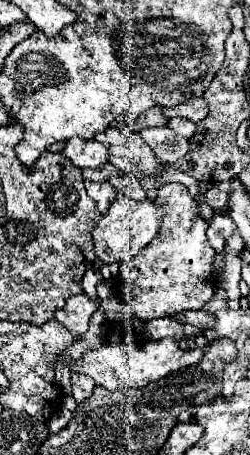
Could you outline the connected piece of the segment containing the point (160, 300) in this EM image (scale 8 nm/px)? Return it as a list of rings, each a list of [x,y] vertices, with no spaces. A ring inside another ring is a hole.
[[[166,184],[158,190],[156,202],[164,202],[166,208],[160,234],[136,258],[120,264],[120,276],[126,282],[124,300],[144,322],[158,316],[176,318],[186,310],[200,310],[216,292],[216,250],[206,242],[206,220],[200,218],[194,198],[182,184]]]

